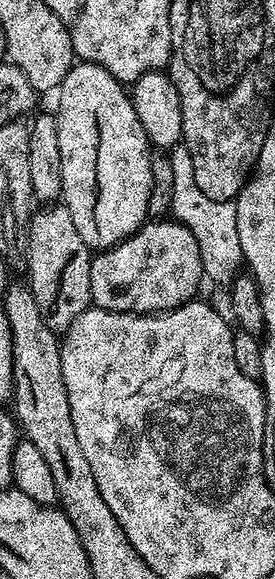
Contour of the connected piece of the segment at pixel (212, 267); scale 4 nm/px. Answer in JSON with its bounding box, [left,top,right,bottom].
[169,143,244,282]

